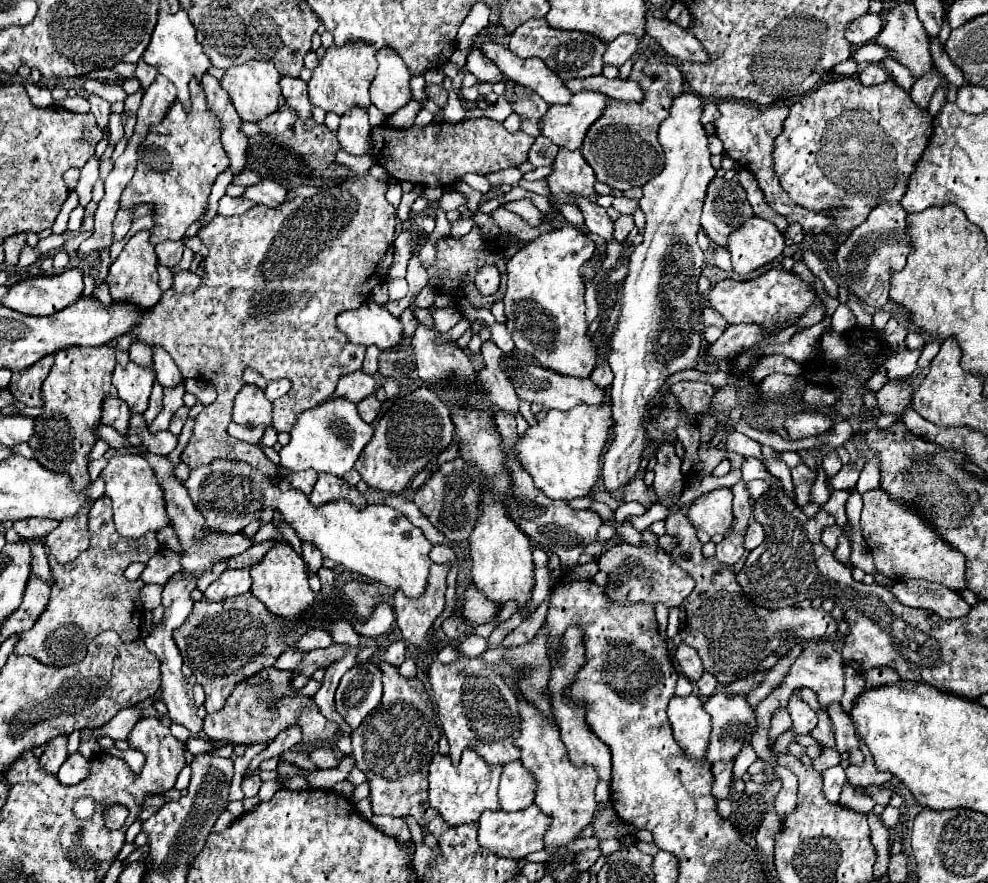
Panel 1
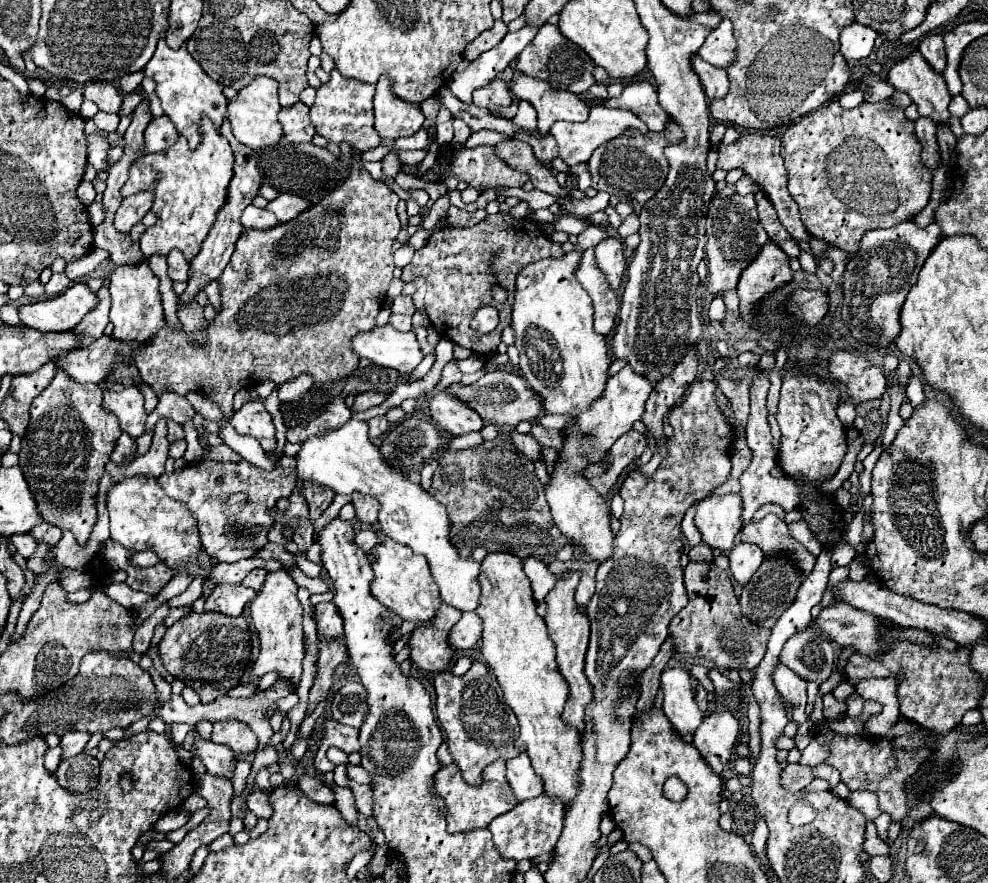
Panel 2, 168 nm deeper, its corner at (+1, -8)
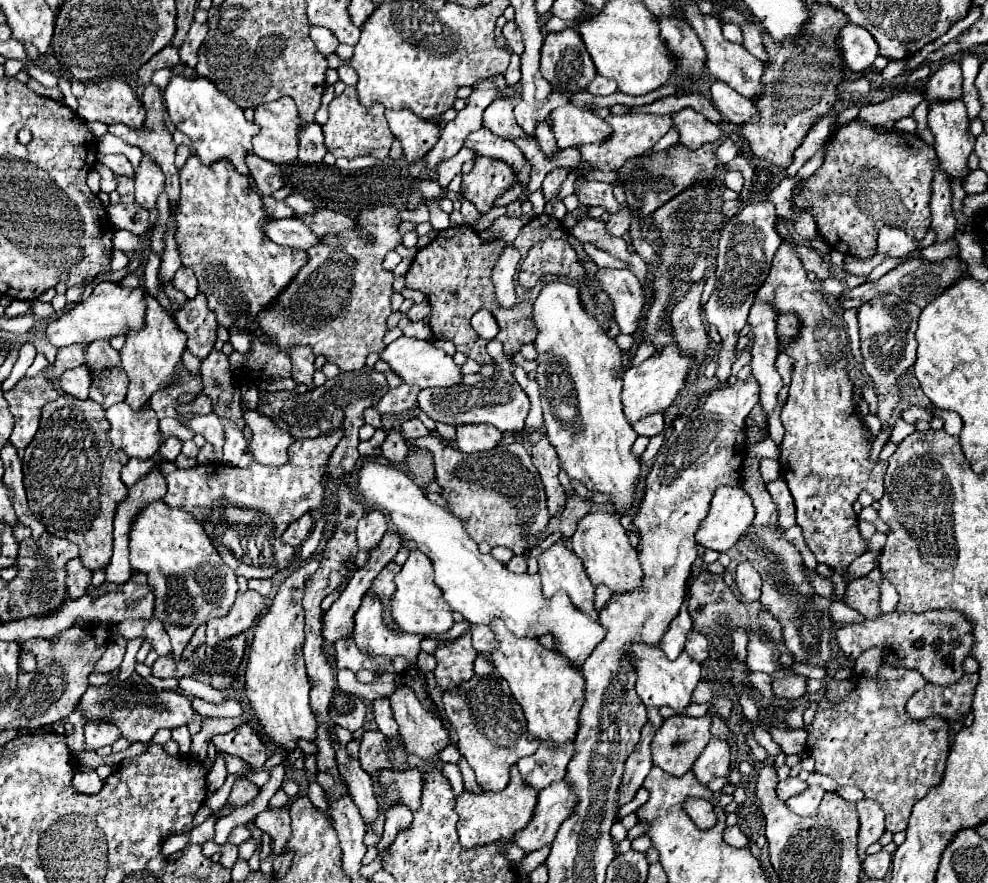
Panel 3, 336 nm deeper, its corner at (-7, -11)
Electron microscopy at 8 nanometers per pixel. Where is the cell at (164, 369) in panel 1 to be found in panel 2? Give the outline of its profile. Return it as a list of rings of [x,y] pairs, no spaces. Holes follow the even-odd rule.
[[[164,391],[164,395],[160,395],[160,401],[158,401],[156,409],[148,415],[146,431],[152,431],[156,421],[162,419],[162,417],[172,419],[172,421],[184,425],[188,419],[194,417],[194,407],[188,403],[186,397],[176,395],[174,391]]]

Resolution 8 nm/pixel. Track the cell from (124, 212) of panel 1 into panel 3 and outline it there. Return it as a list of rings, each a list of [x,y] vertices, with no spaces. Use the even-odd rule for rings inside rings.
[[[144,156],[140,160],[134,182],[136,182],[136,202],[148,210],[154,208],[158,194],[164,192],[164,186],[162,186],[164,174],[150,156]]]

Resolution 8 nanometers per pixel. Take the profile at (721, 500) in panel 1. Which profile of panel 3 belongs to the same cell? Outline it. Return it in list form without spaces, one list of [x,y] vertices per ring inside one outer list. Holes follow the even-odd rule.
[[[718,486],[710,512],[696,532],[696,542],[704,548],[726,552],[730,550],[740,534],[752,524],[754,506],[748,494],[740,486]]]

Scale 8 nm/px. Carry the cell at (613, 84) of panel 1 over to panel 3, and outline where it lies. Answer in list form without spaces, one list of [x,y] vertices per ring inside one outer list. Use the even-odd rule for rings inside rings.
[[[684,108],[674,114],[674,126],[680,132],[680,144],[690,150],[698,150],[704,144],[714,144],[722,138],[722,130],[712,124],[706,116],[694,112],[692,108]]]

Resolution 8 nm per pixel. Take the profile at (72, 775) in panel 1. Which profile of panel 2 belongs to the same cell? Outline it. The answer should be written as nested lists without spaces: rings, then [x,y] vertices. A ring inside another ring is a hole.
[[[80,753],[60,763],[60,767],[56,769],[56,779],[66,791],[72,791],[72,795],[84,795],[96,789],[98,773],[100,773],[98,759],[88,753]]]

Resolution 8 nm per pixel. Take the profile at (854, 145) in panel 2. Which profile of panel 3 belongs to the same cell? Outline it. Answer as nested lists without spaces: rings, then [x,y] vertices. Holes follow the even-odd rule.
[[[852,120],[830,136],[824,164],[810,178],[802,180],[804,190],[794,196],[798,208],[812,208],[820,236],[832,250],[852,254],[858,258],[872,258],[876,254],[878,230],[886,224],[904,230],[910,238],[922,240],[930,228],[930,196],[932,196],[932,170],[936,170],[934,146],[926,146],[914,134],[878,132],[860,120]]]

